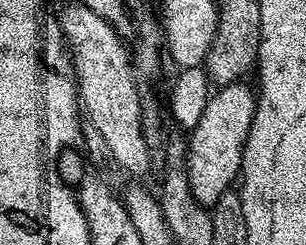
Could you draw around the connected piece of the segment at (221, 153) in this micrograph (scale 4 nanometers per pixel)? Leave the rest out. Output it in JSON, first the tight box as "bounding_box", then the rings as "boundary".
{"bounding_box":[186,83,256,207],"boundary":[[[247,83],[218,86],[212,92],[211,98],[205,103],[205,111],[197,122],[197,127],[190,129],[189,136],[186,138],[187,182],[193,191],[193,199],[197,199],[197,203],[212,207],[217,203],[221,194],[236,184],[243,167],[243,149],[247,145],[247,136],[253,123],[256,100],[256,90],[252,86],[250,89]]]}

